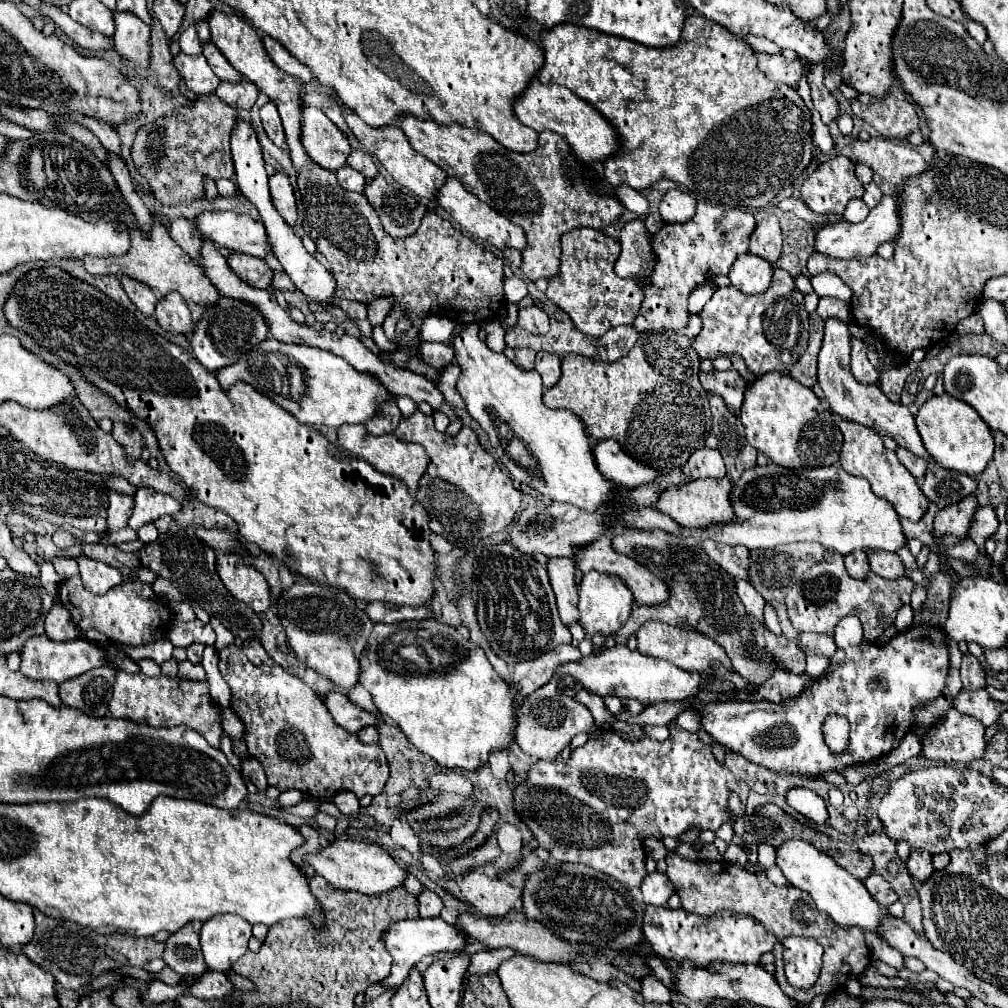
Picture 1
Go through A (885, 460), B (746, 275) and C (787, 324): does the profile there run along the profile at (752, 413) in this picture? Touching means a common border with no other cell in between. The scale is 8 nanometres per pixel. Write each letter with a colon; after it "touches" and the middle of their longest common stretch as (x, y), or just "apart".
A: touches (842, 441)
B: apart
C: touches (773, 371)

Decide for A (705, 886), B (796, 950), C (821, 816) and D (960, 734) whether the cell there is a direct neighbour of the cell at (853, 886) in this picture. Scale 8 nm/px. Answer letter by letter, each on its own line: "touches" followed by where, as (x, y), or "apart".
A: touches (824, 912)
B: apart
C: apart
D: apart

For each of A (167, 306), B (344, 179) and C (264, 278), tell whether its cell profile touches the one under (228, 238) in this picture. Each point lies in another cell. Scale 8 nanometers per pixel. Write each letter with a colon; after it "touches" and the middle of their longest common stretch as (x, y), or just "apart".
A: apart
B: apart
C: touches (247, 254)

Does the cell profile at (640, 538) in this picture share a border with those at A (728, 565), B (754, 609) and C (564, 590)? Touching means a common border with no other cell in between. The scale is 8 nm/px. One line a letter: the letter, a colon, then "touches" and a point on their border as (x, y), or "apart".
A: touches (716, 563)
B: touches (739, 597)
C: apart

